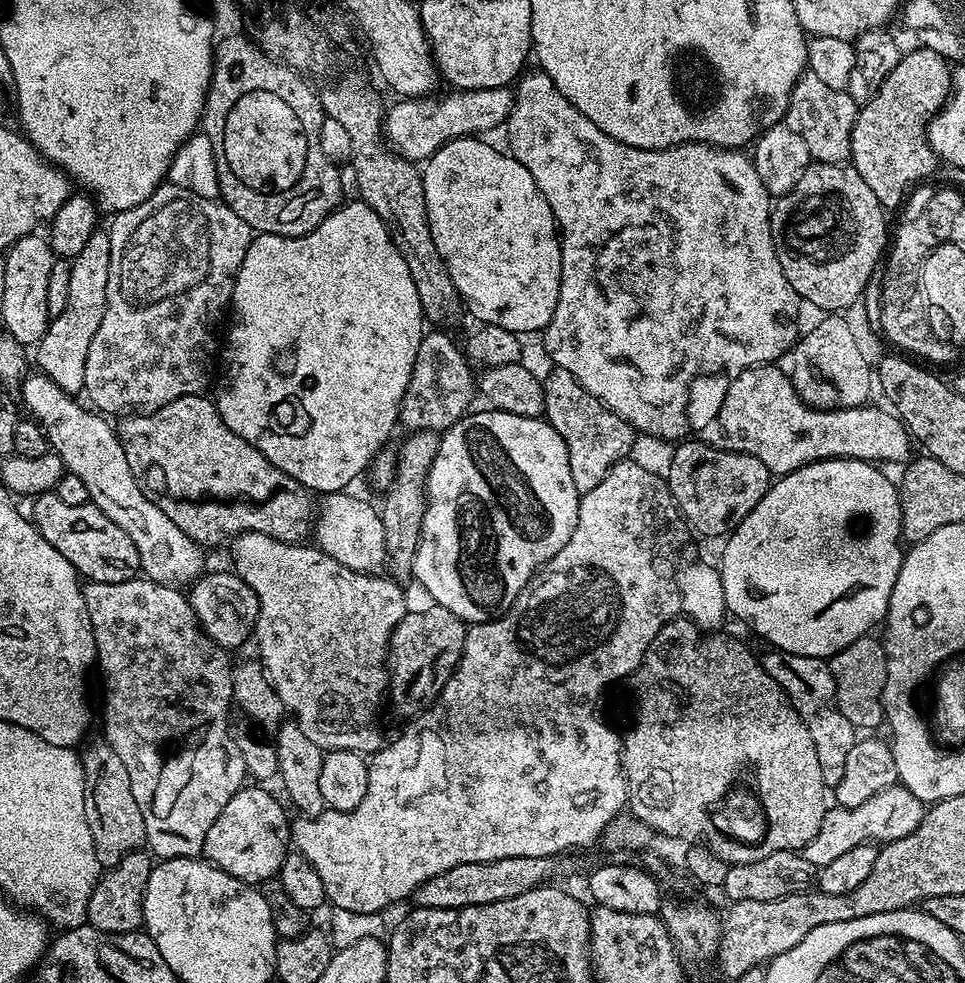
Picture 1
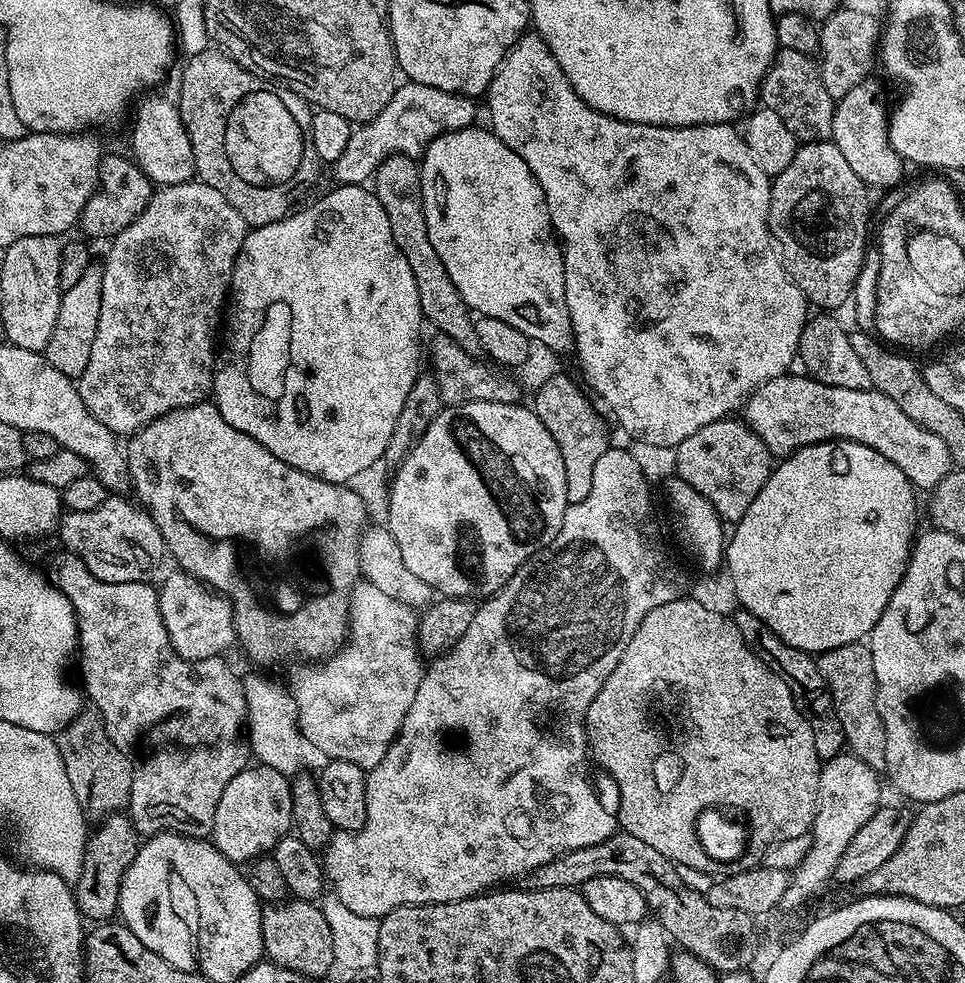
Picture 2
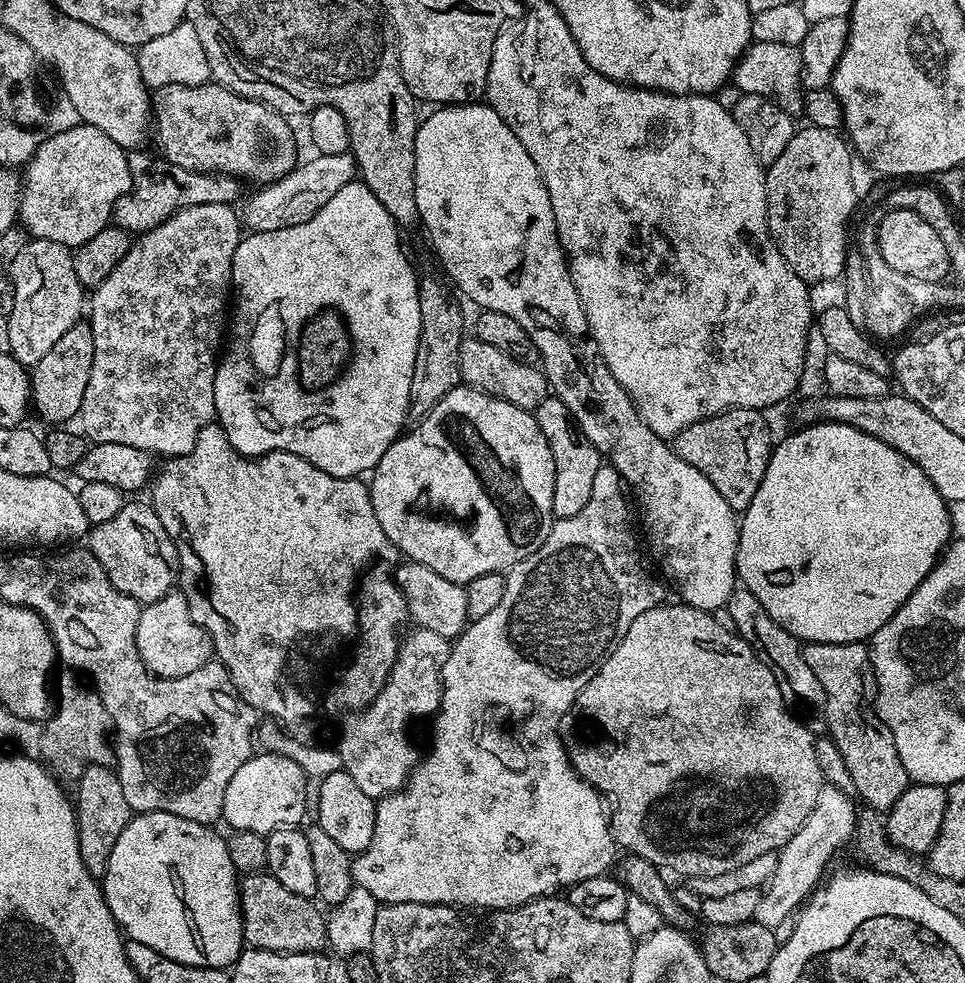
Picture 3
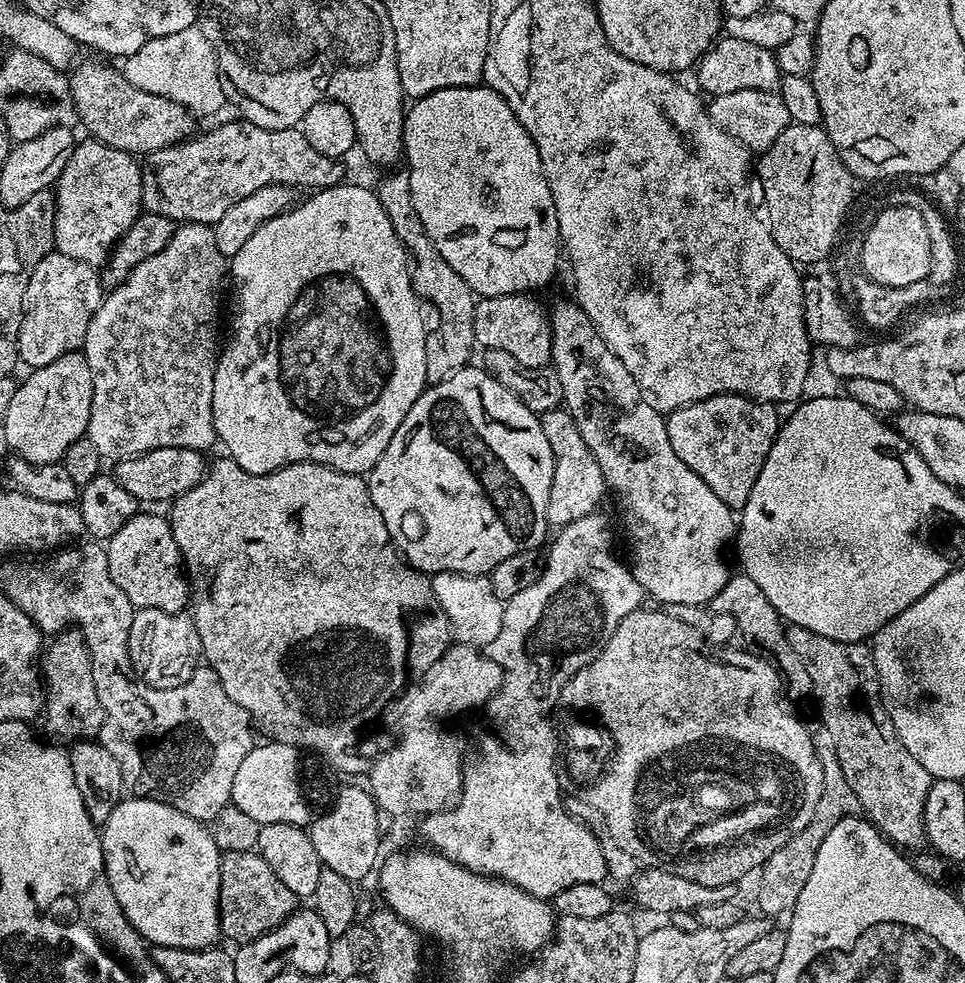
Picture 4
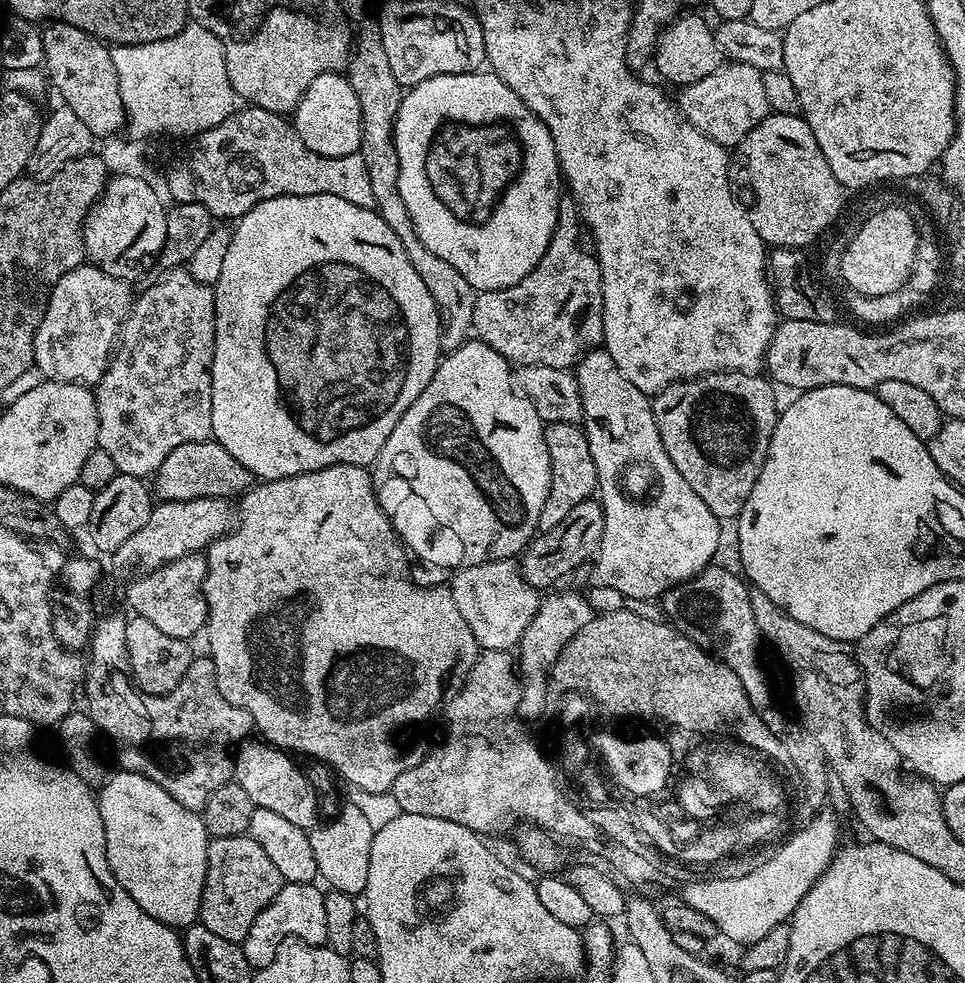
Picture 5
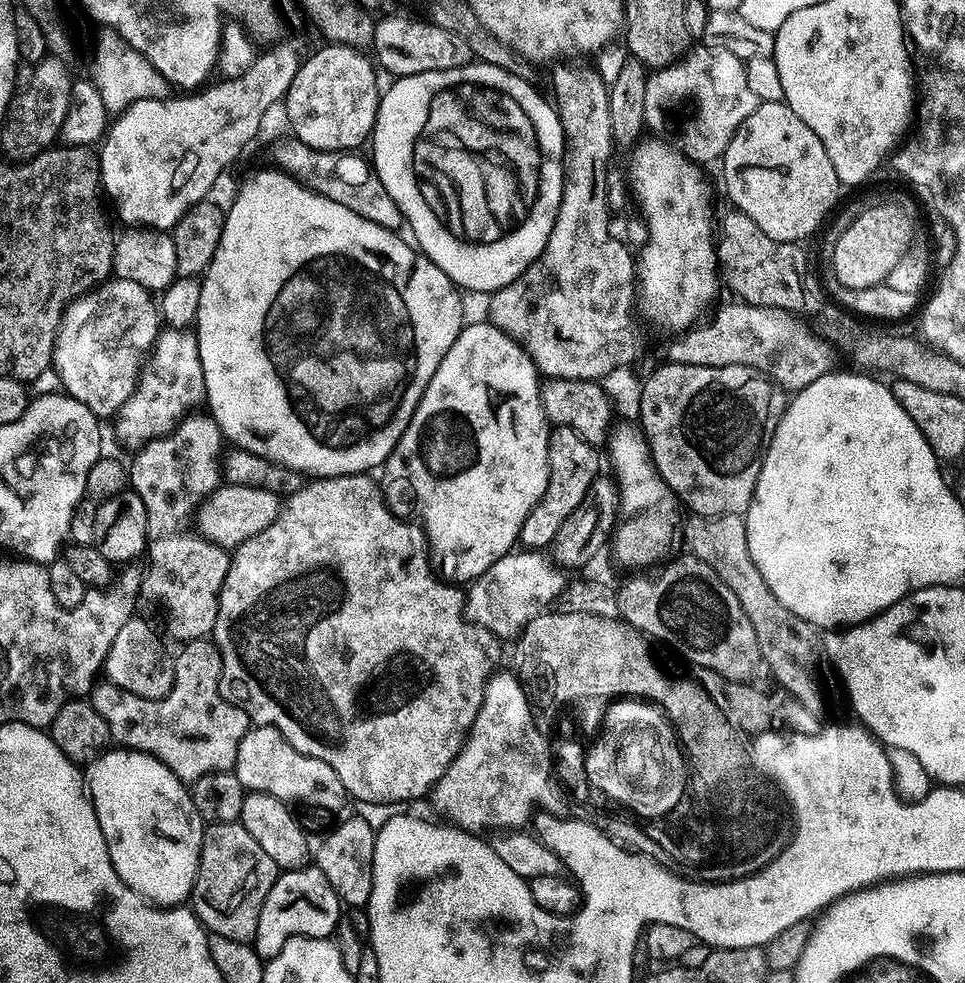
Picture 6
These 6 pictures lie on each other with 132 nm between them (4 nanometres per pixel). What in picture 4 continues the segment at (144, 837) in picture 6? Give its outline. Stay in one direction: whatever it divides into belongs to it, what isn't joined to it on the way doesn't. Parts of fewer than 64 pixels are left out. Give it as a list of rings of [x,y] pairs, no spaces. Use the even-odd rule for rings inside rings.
[[[124,798],[114,806],[110,818],[100,833],[104,851],[104,869],[122,906],[122,914],[138,930],[140,937],[152,946],[174,946],[182,950],[198,951],[211,948],[221,939],[220,930],[220,858],[221,851],[214,842],[207,823],[174,810],[174,806],[157,800]]]

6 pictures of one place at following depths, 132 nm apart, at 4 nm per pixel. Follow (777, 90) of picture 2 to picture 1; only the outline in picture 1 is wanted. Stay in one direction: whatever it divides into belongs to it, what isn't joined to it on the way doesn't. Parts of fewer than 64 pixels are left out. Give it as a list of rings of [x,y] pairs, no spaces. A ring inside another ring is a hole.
[[[808,70],[798,78],[798,82],[790,94],[790,102],[787,110],[784,111],[782,123],[790,130],[794,130],[794,134],[802,137],[802,142],[806,142],[806,150],[810,150],[813,161],[822,164],[842,164],[852,155],[852,131],[857,111],[858,101],[849,91],[834,90],[834,86],[826,86],[826,82],[822,82],[822,78],[818,78],[811,70]]]

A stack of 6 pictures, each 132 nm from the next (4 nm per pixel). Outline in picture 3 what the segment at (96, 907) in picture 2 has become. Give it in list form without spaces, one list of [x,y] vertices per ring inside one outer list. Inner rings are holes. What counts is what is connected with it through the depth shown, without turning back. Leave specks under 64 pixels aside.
[[[88,765],[75,784],[74,807],[82,862],[86,866],[86,870],[90,870],[92,876],[100,878],[103,877],[106,870],[110,850],[114,850],[114,842],[118,838],[118,834],[122,834],[122,830],[126,830],[134,813],[132,807],[126,802],[126,794],[122,794],[122,782],[119,775],[109,765]]]

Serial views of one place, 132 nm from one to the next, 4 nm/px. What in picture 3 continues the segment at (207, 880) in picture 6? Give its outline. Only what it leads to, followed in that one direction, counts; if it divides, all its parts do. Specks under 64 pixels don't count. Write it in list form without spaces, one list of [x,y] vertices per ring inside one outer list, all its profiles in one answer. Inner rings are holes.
[[[267,870],[247,873],[238,887],[247,947],[271,952],[318,952],[328,944],[328,921],[325,913],[316,909],[315,899],[286,890]]]

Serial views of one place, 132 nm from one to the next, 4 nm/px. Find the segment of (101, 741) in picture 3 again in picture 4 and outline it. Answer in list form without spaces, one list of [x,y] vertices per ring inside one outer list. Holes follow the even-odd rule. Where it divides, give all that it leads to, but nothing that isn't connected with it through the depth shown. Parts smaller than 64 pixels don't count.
[[[75,626],[65,627],[64,631],[55,633],[52,645],[43,649],[38,660],[38,672],[42,677],[42,691],[45,701],[42,705],[42,721],[44,728],[49,732],[49,737],[57,741],[75,741],[85,734],[92,734],[99,729],[102,723],[102,713],[98,702],[98,686],[94,686],[94,670],[92,669],[92,659],[88,653],[88,647],[84,641],[84,636],[80,629]]]

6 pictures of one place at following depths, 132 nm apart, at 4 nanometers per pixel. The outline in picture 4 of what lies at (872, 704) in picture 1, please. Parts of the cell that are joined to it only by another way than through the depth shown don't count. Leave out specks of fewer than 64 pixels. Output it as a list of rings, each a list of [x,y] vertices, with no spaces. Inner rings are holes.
[[[789,627],[786,642],[802,662],[814,666],[828,680],[815,680],[811,695],[820,703],[823,727],[830,730],[836,747],[836,757],[850,782],[850,790],[858,794],[861,813],[872,821],[881,836],[901,850],[925,847],[924,807],[933,776],[902,746],[887,714],[880,716],[880,728],[868,713],[868,684],[877,683],[872,650],[867,643],[847,644],[834,638],[822,638],[805,628]]]

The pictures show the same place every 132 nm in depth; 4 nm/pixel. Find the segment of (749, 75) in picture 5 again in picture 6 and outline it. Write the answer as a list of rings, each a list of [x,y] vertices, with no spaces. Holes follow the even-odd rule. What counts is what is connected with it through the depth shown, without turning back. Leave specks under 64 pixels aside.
[[[703,46],[693,47],[691,51],[687,53],[682,59],[678,60],[675,64],[671,64],[668,68],[655,69],[649,75],[648,81],[646,82],[646,110],[644,111],[644,122],[649,129],[651,127],[653,133],[660,134],[664,128],[664,124],[672,123],[676,124],[676,128],[680,131],[680,140],[678,139],[678,146],[685,155],[688,155],[691,160],[695,160],[697,164],[701,166],[708,166],[711,160],[719,161],[724,155],[726,146],[730,146],[730,138],[734,138],[734,134],[738,130],[738,126],[742,126],[742,122],[746,122],[746,118],[750,118],[750,114],[754,114],[754,110],[757,106],[756,95],[754,90],[750,90],[749,84],[746,83],[746,70],[744,69],[745,61],[735,57],[734,54],[728,50],[720,48],[706,48]]]

